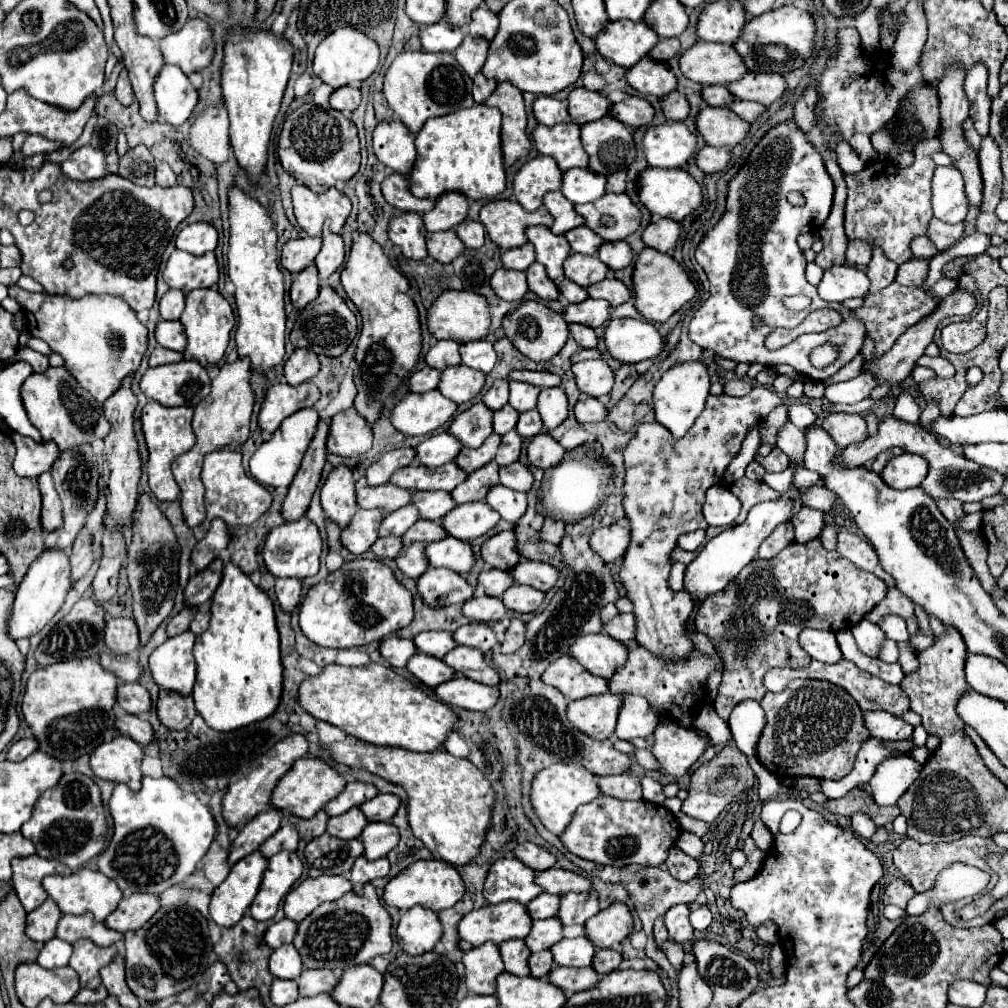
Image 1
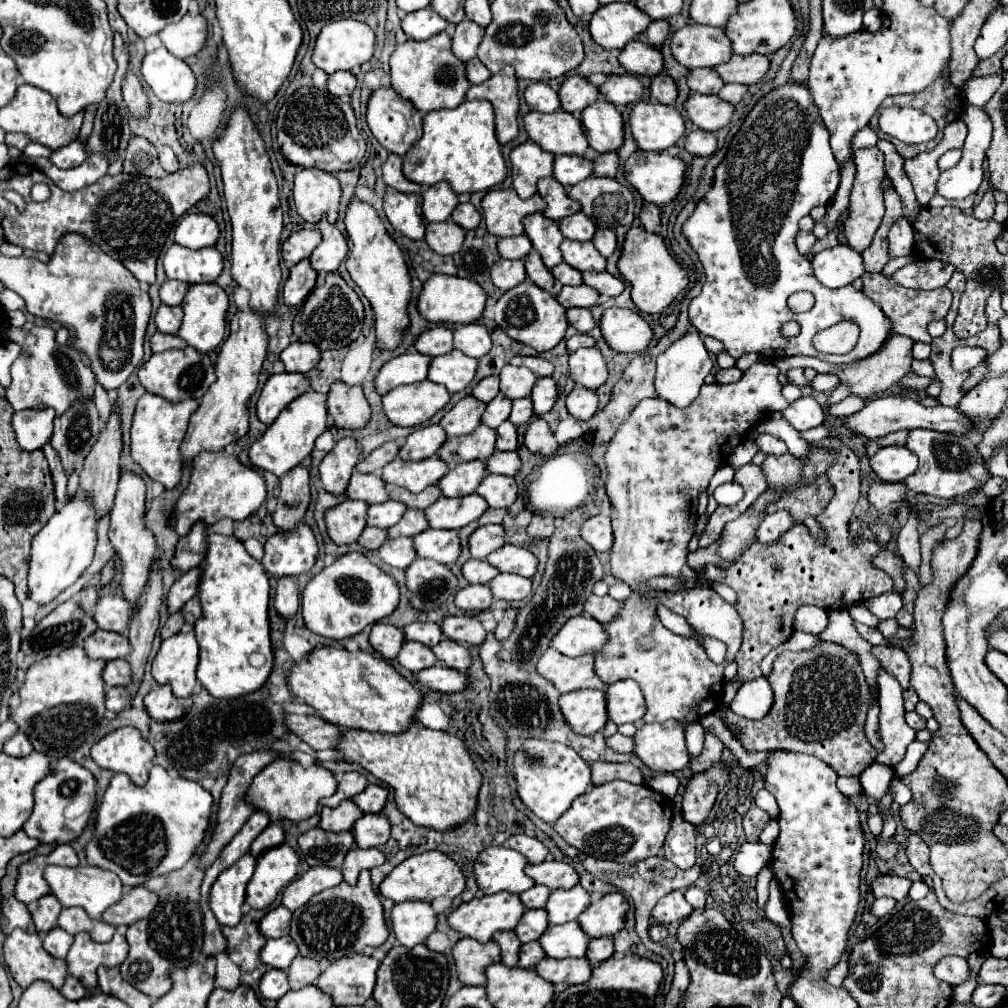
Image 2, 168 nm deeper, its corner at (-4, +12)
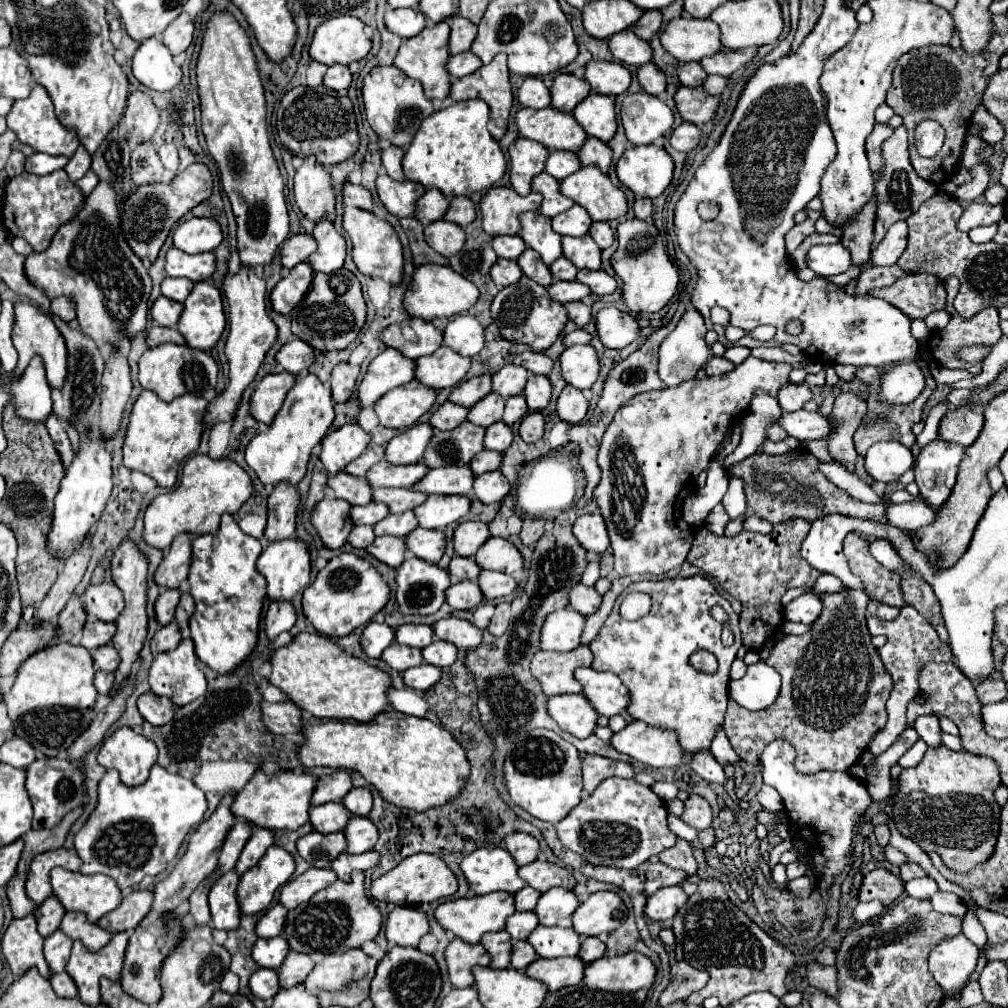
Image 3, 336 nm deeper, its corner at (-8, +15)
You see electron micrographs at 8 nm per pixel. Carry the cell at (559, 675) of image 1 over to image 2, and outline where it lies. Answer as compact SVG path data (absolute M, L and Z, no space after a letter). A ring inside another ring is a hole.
M548 648L548 652L538 660L538 672L540 676L552 680L562 694L582 688L606 688L606 684L594 672L594 656L568 658L554 648Z

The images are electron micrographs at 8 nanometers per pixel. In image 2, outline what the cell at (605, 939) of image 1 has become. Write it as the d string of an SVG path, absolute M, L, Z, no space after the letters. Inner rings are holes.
M620 892L604 894L602 900L592 902L584 910L584 914L578 916L578 922L590 938L614 936L624 928L626 912L628 912L628 900Z

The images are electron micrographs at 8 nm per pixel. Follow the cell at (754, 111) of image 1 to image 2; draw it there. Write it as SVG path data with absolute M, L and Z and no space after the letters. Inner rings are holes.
M724 84L722 90L718 92L718 96L730 104L738 104L746 92L748 92L748 86L744 86L744 84Z

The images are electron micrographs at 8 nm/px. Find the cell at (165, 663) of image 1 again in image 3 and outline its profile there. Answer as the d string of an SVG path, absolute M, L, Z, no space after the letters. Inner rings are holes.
M184 639L174 651L154 657L150 667L150 687L156 695L168 697L182 707L206 693L206 677L198 667L194 641Z

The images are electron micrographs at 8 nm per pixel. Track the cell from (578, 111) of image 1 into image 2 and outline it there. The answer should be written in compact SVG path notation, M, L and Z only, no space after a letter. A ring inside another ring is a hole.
M574 74L574 76L564 80L558 96L560 96L560 106L566 112L572 112L572 114L578 112L580 114L586 106L594 104L600 98L600 92L584 76Z

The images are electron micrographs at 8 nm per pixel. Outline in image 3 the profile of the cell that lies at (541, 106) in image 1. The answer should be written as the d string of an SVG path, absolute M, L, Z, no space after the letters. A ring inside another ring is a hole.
M526 77L518 89L518 101L522 107L544 109L550 105L550 91L538 77Z

